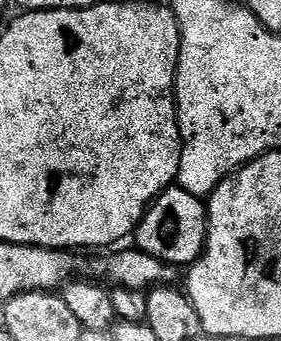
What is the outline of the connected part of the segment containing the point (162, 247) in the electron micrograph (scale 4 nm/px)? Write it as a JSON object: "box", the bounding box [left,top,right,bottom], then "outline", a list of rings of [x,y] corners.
{"box":[132,184,208,267],"outline":[[[177,184],[171,186],[146,209],[146,215],[142,217],[137,230],[132,235],[133,245],[148,256],[156,256],[156,260],[167,262],[172,267],[193,266],[194,261],[206,248],[208,232],[206,207],[207,203],[203,199],[189,194]]]}

